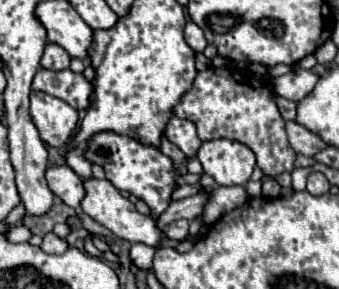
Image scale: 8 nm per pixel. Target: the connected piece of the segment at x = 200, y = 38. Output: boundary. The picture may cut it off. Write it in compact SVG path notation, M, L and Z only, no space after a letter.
M188 21L188 25L186 25L186 31L184 31L184 37L186 37L186 43L196 51L196 53L202 53L204 49L206 49L206 37L204 37L204 31L196 25L196 23L192 23L192 21Z

